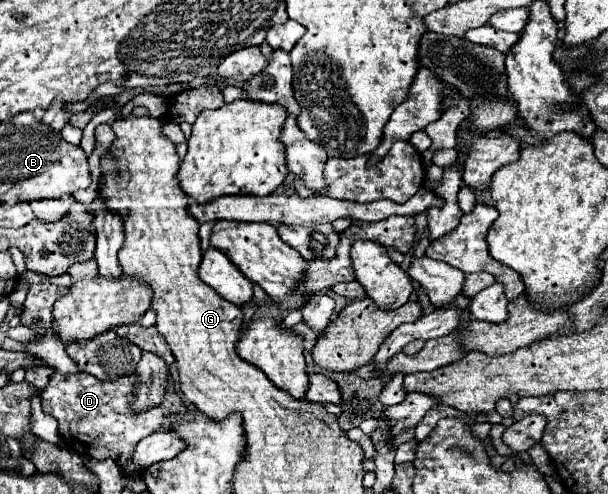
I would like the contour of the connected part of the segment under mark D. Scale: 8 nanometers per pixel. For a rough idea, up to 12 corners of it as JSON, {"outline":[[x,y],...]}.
{"outline":[[53,373],[43,411],[65,447],[111,457],[123,475],[133,447],[185,413],[167,387],[161,405],[135,415],[135,375],[99,381]]}

